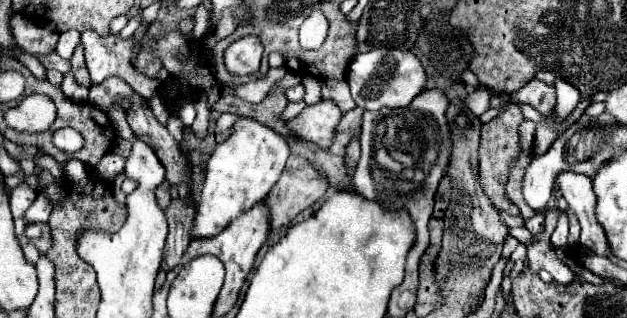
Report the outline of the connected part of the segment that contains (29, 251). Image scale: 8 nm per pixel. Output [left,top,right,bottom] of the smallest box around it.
[18,234,40,264]

